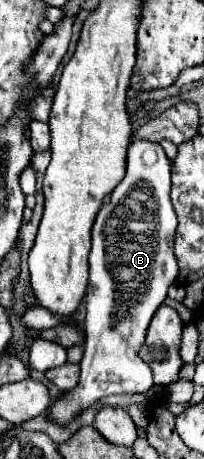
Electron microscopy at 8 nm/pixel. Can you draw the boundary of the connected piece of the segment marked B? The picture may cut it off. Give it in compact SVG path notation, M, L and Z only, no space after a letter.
M136 140L128 146L126 176L110 194L110 202L104 204L92 226L92 248L90 248L90 276L84 296L86 318L84 318L84 356L80 362L80 382L74 390L66 392L50 408L52 420L64 424L76 418L84 408L94 404L102 396L110 394L146 394L154 382L152 372L138 358L138 348L144 342L146 326L154 316L154 310L164 302L170 284L178 276L178 264L174 258L174 232L176 214L170 202L170 160L160 144Z

